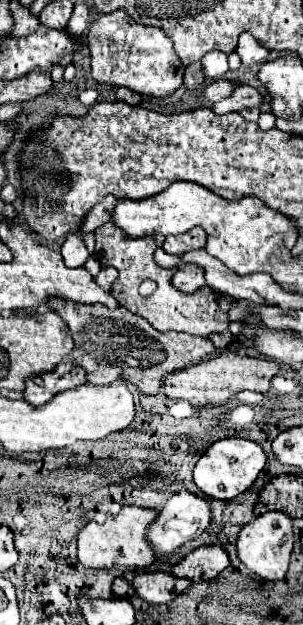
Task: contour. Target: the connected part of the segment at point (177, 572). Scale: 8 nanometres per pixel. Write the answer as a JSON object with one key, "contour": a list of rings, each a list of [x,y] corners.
{"contour":[[[200,546],[182,558],[172,568],[172,574],[190,582],[204,582],[216,578],[228,564],[230,558],[222,546]]]}

